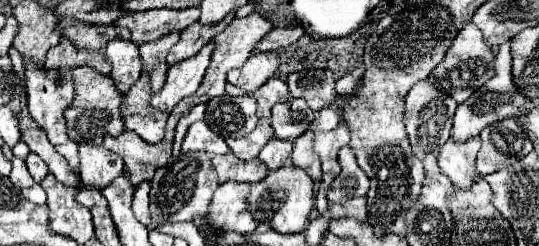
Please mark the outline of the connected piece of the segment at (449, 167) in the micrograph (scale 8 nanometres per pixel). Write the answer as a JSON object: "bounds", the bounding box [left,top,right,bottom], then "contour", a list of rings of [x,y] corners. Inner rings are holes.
{"bounds":[438,137,480,189],"contour":[[[472,137],[464,143],[456,143],[452,139],[448,139],[442,147],[440,147],[440,157],[438,157],[438,165],[442,169],[442,173],[446,177],[450,177],[450,181],[464,189],[468,185],[472,185],[472,181],[476,179],[476,153],[480,149],[480,137]]]}

